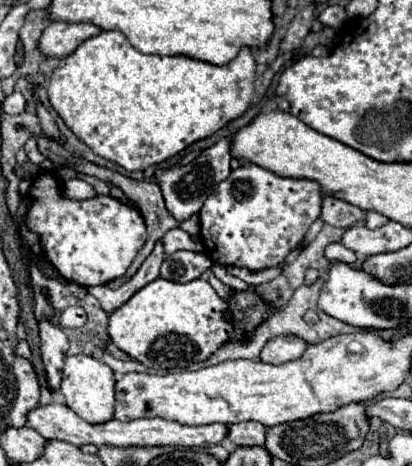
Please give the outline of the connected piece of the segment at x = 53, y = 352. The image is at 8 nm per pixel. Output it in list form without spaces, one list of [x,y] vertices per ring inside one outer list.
[[[42,319],[38,327],[40,327],[40,353],[48,375],[48,383],[52,391],[58,391],[62,381],[62,363],[66,359],[70,339],[62,331],[62,327],[54,325],[50,319]]]

